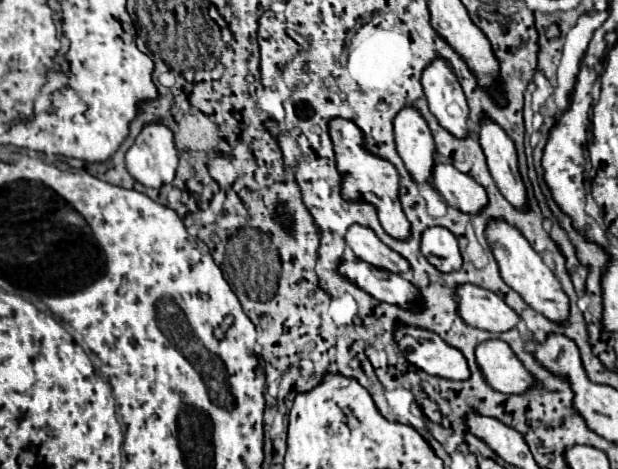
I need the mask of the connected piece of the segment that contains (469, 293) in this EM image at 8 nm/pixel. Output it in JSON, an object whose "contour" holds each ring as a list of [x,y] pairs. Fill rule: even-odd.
{"contour":[[[458,285],[454,289],[454,297],[458,299],[458,315],[472,327],[502,333],[516,327],[520,321],[520,317],[496,293],[478,285]]]}

